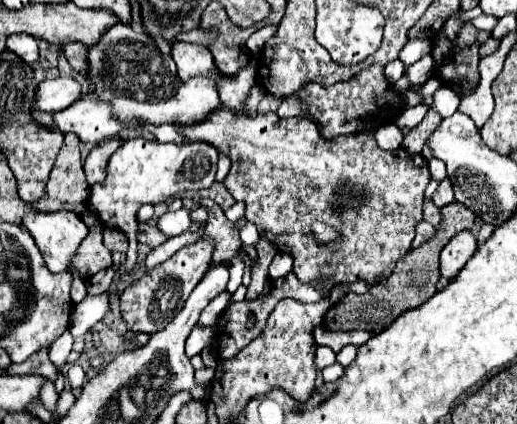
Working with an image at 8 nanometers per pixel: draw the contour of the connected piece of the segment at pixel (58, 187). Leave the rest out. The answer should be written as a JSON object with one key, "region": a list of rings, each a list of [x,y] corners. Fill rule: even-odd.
{"region":[[[67,133],[51,171],[47,193],[41,201],[33,203],[33,207],[39,211],[83,211],[87,197],[89,185],[85,185],[85,173],[79,157],[79,137],[75,133]]]}

